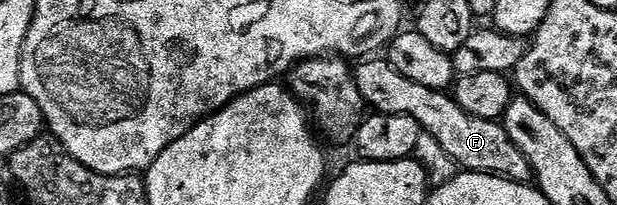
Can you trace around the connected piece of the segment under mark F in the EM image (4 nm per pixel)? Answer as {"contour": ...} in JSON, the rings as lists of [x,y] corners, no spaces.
{"contour":[[[373,56],[356,67],[357,87],[363,96],[366,107],[378,114],[398,114],[411,116],[419,120],[422,131],[429,133],[443,146],[462,171],[475,174],[497,174],[501,178],[510,178],[512,182],[528,183],[531,178],[529,161],[525,153],[511,140],[500,121],[491,118],[471,116],[459,108],[456,97],[443,90],[423,88],[415,80],[407,80],[384,57]]]}

